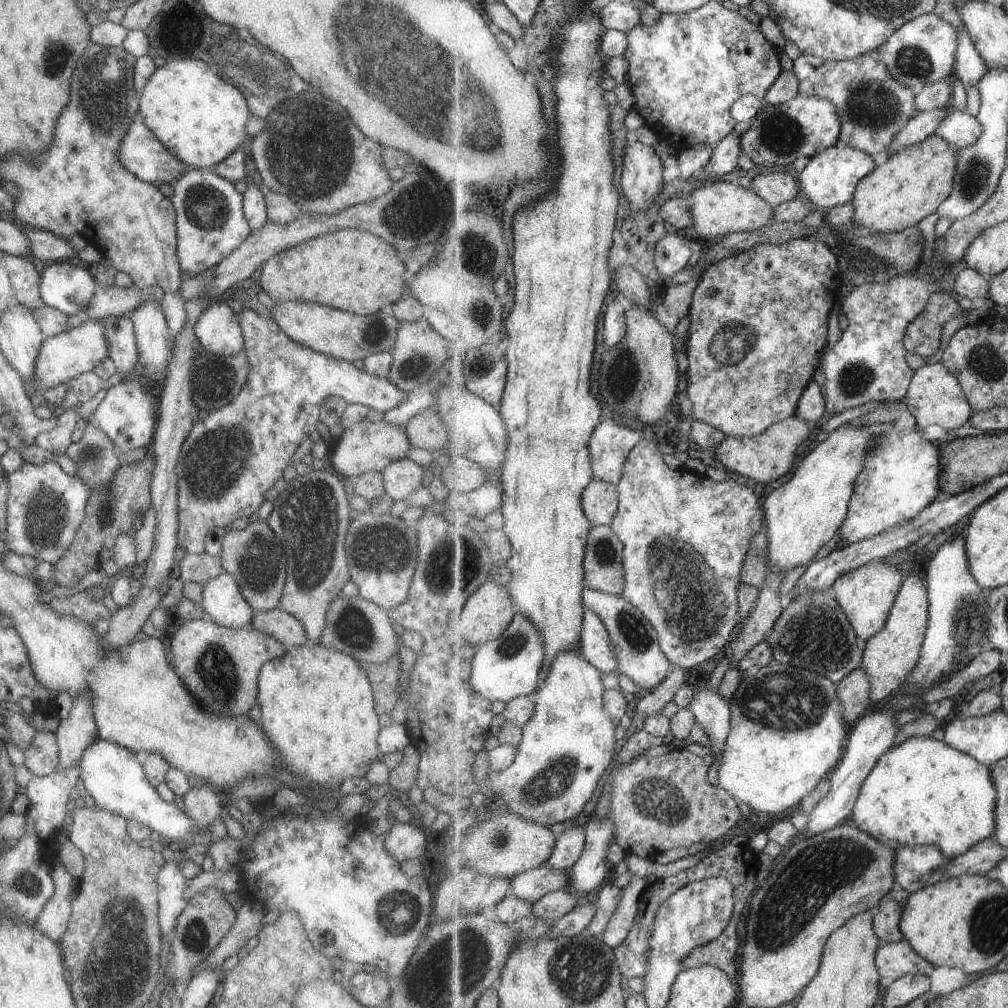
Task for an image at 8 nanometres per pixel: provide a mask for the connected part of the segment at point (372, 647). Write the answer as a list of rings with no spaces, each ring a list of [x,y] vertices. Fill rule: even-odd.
[[[339,594],[331,603],[325,613],[325,624],[317,642],[331,650],[348,654],[357,662],[381,664],[388,661],[399,650],[399,638],[393,632],[389,623],[390,617],[385,609],[362,599],[358,594],[351,598],[340,598]]]

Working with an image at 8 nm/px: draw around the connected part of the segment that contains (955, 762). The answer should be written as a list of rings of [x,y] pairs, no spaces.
[[[913,737],[889,749],[865,779],[854,805],[854,823],[877,840],[907,846],[937,845],[951,859],[994,836],[997,789],[991,769],[972,755],[933,737]]]

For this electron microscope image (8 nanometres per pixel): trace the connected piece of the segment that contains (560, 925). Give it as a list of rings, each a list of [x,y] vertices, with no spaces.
[[[595,901],[574,908],[563,918],[552,922],[552,931],[549,937],[571,938],[586,933],[597,911],[598,906]]]

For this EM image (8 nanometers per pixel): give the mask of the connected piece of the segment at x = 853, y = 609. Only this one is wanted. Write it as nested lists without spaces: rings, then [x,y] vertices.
[[[874,560],[844,574],[832,586],[837,602],[845,611],[859,638],[868,642],[885,628],[897,595],[904,585],[903,580],[907,577],[903,576],[904,572],[885,560]]]

